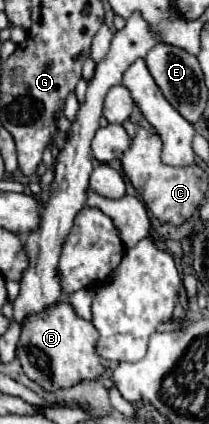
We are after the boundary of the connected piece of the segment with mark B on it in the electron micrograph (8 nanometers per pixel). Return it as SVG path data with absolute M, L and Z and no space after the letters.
M59 301L41 313L25 317L17 343L17 357L29 379L37 381L45 391L55 391L59 387L71 387L81 379L95 379L101 375L101 357L95 353L97 339L99 333L93 323L81 319L69 301Z

